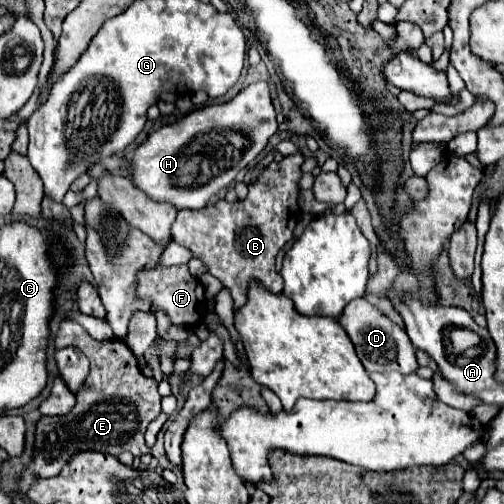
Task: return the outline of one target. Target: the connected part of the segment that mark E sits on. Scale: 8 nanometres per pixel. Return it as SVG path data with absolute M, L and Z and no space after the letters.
M75 325L59 327L55 349L61 349L63 345L79 347L91 361L91 371L81 389L75 393L77 403L67 415L43 415L37 421L35 447L29 469L39 477L55 477L69 463L69 459L81 451L101 451L109 455L131 451L135 457L149 453L143 433L149 421L161 413L157 381L141 373L133 351L121 339L97 341L81 325Z

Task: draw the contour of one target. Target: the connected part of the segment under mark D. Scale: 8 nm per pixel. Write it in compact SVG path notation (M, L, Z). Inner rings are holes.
M353 299L339 317L341 327L347 331L349 339L355 345L355 351L367 371L399 371L403 375L413 373L419 365L415 359L415 347L411 345L407 333L389 321L379 309L375 309L365 299Z

